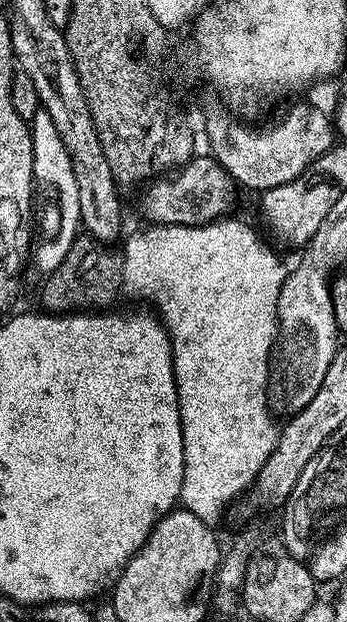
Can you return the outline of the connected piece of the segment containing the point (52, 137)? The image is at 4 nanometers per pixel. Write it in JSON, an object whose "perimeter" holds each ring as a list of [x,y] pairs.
{"perimeter":[[[41,105],[30,120],[31,140],[33,141],[33,171],[35,183],[40,186],[54,189],[59,203],[59,223],[57,233],[49,241],[39,242],[34,246],[31,254],[32,264],[42,272],[43,275],[51,274],[53,269],[61,265],[65,255],[69,253],[73,241],[78,238],[81,229],[80,217],[80,194],[77,191],[76,175],[72,171],[72,161],[61,141],[57,127],[53,123],[46,107]]]}

